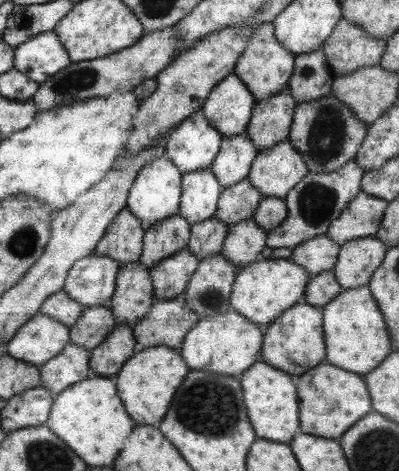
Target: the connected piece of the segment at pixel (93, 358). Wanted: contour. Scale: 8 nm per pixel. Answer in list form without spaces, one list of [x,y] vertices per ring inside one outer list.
[[[128,323],[115,325],[111,334],[89,352],[88,368],[91,375],[114,378],[124,361],[138,348],[132,330]]]

